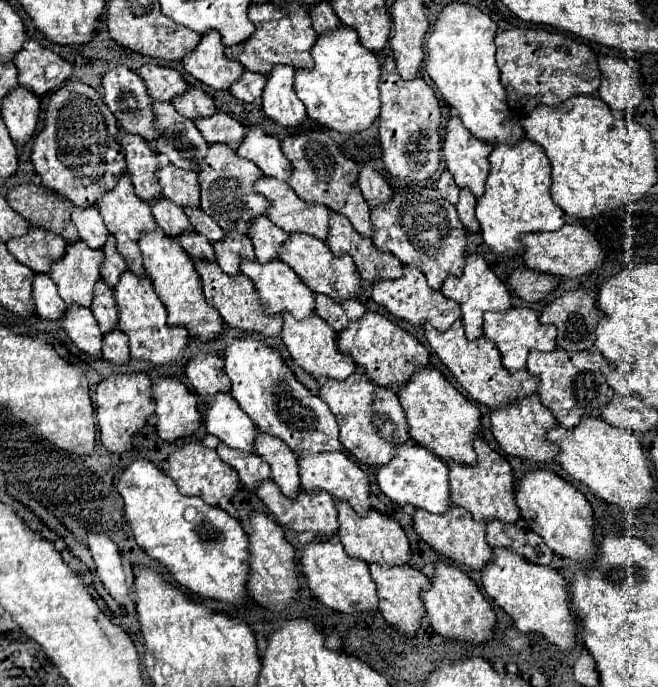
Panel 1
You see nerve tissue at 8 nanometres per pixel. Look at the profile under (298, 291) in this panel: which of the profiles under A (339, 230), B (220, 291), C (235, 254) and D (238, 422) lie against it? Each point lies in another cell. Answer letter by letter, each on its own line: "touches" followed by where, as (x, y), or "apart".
A: apart
B: touches (258, 296)
C: touches (245, 258)
D: apart

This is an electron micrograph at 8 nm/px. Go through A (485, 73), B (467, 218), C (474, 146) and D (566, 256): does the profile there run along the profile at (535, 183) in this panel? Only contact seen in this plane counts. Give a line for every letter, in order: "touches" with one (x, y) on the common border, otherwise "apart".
A: touches (507, 143)
B: touches (476, 217)
C: touches (488, 172)
D: touches (538, 232)

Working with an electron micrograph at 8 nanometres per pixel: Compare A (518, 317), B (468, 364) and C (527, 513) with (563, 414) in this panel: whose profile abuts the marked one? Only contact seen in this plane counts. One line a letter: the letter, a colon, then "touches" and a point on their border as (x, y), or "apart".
A: touches (539, 351)
B: touches (534, 376)
C: apart

